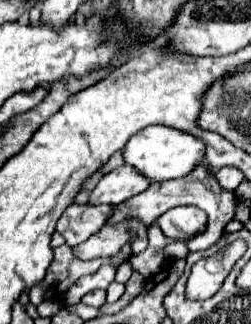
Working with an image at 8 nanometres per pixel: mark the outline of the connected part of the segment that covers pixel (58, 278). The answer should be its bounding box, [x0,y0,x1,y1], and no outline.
[29,244,131,304]

